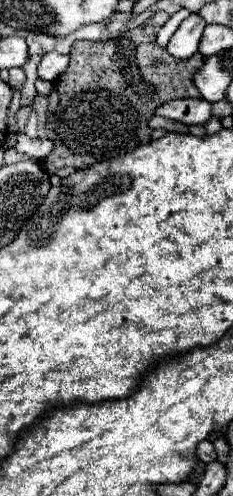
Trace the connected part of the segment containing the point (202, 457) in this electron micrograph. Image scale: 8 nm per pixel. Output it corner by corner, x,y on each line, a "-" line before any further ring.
203,441
203,443
199,443
199,445
197,445
197,457
199,457
199,461
203,461
203,463
211,463
211,461
215,461
217,455
215,455
213,443
211,443
211,441

